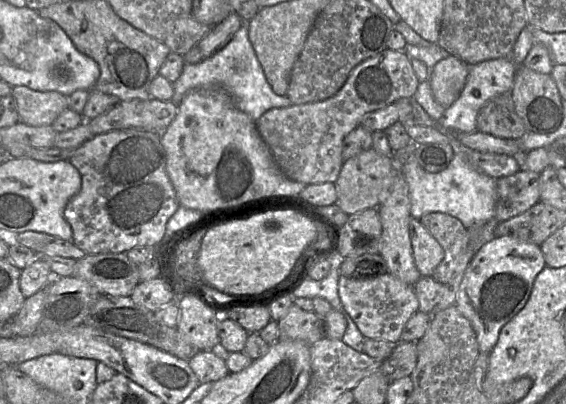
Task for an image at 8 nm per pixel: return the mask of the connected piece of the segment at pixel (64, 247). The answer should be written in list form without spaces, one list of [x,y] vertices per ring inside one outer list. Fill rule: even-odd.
[[[25,231],[17,234],[16,242],[26,246],[37,254],[60,256],[79,260],[87,254],[77,247],[72,241],[43,232]]]

